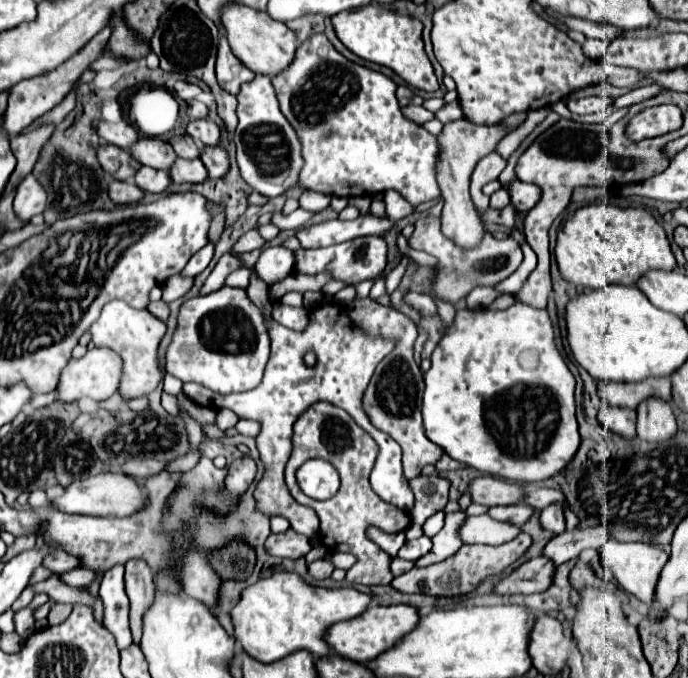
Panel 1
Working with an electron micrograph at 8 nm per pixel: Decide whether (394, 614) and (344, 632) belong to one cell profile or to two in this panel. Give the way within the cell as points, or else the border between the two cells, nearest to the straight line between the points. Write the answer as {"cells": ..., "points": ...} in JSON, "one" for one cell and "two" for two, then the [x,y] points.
{"cells":"one","points":[[372,635]]}

